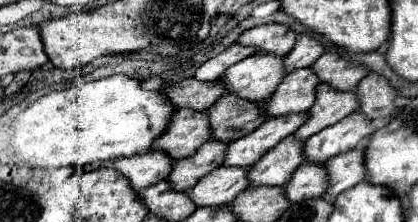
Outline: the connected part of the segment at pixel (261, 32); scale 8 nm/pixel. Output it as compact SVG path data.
M261 25L253 27L237 39L237 45L255 47L257 53L269 53L269 55L287 55L291 47L295 45L295 33L289 31L283 25Z

